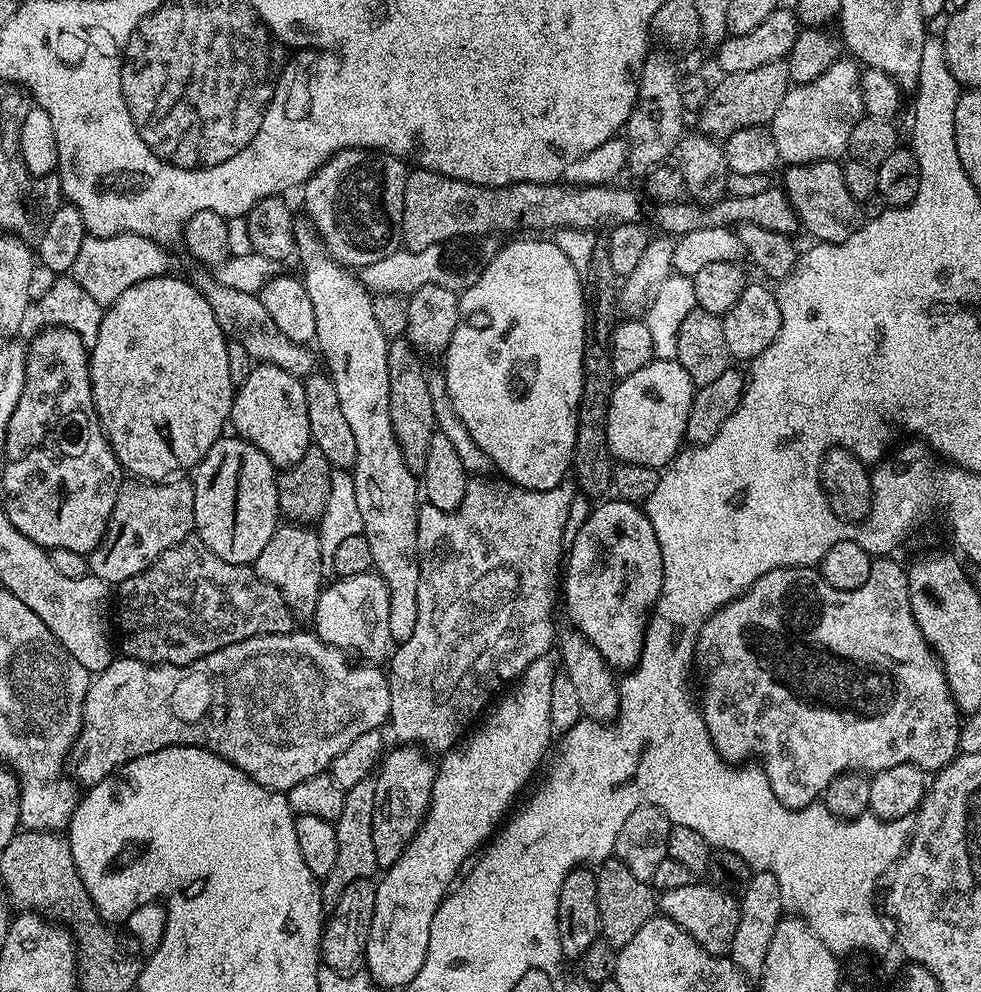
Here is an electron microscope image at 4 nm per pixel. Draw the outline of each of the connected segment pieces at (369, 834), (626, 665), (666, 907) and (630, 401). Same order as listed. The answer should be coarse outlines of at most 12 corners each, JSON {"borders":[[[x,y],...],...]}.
{"borders":[[[375,779],[344,794],[338,858],[320,897],[331,914],[342,890],[377,875]],[[593,507],[562,568],[571,627],[613,670],[662,590],[643,507]],[[711,882],[666,890],[658,908],[712,956],[728,956],[740,901]],[[657,360],[612,391],[613,457],[657,470],[685,443],[694,385]]]}

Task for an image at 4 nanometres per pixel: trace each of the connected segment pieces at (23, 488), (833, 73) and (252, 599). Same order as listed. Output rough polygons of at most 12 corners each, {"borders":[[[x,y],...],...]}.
{"borders":[[[79,334],[30,340],[4,500],[45,550],[91,554],[122,469]],[[861,65],[789,87],[770,125],[785,165],[839,161],[864,115]],[[199,538],[119,584],[123,655],[189,664],[291,632],[286,598]]]}

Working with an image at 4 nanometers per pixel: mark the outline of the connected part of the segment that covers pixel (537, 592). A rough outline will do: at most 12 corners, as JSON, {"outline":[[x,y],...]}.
{"outline":[[574,488],[418,514],[401,745],[447,752],[553,647]]}

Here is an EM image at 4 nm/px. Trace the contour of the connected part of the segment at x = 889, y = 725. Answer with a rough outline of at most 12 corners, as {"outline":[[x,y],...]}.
{"outline":[[905,565],[770,570],[702,626],[721,758],[788,808],[960,752]]}

